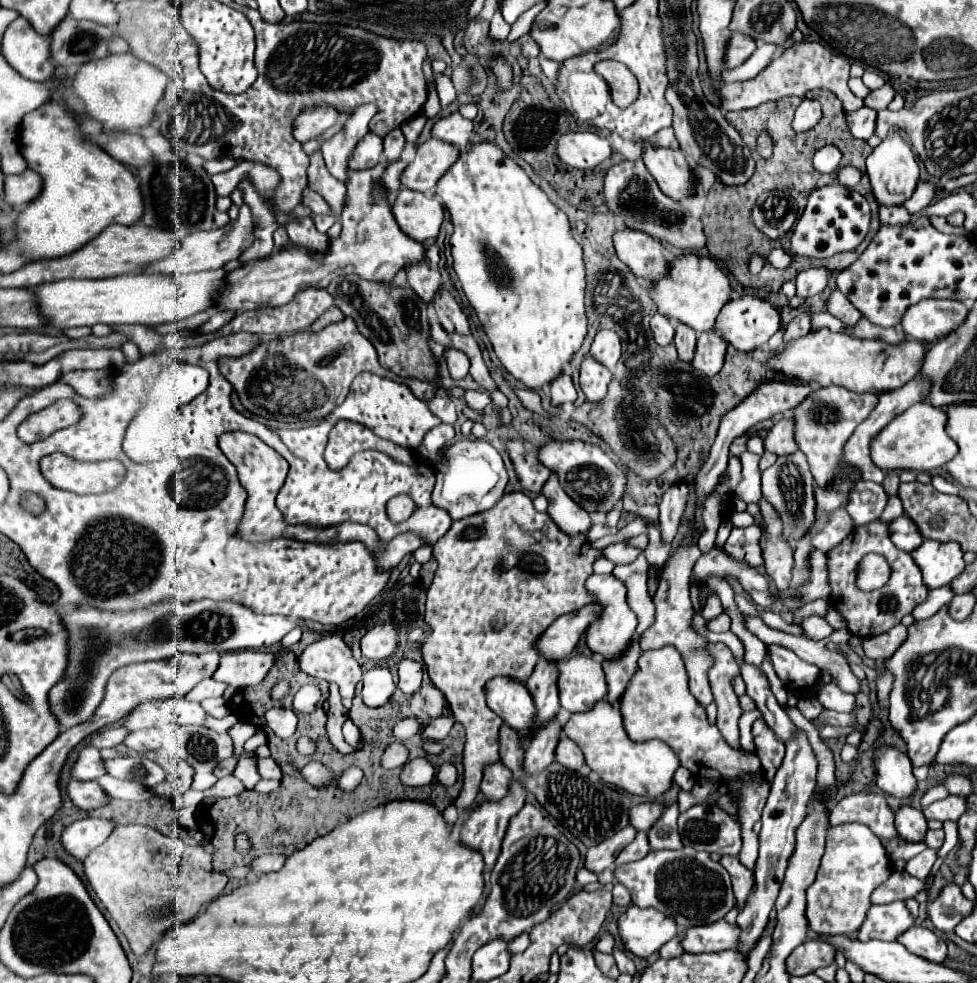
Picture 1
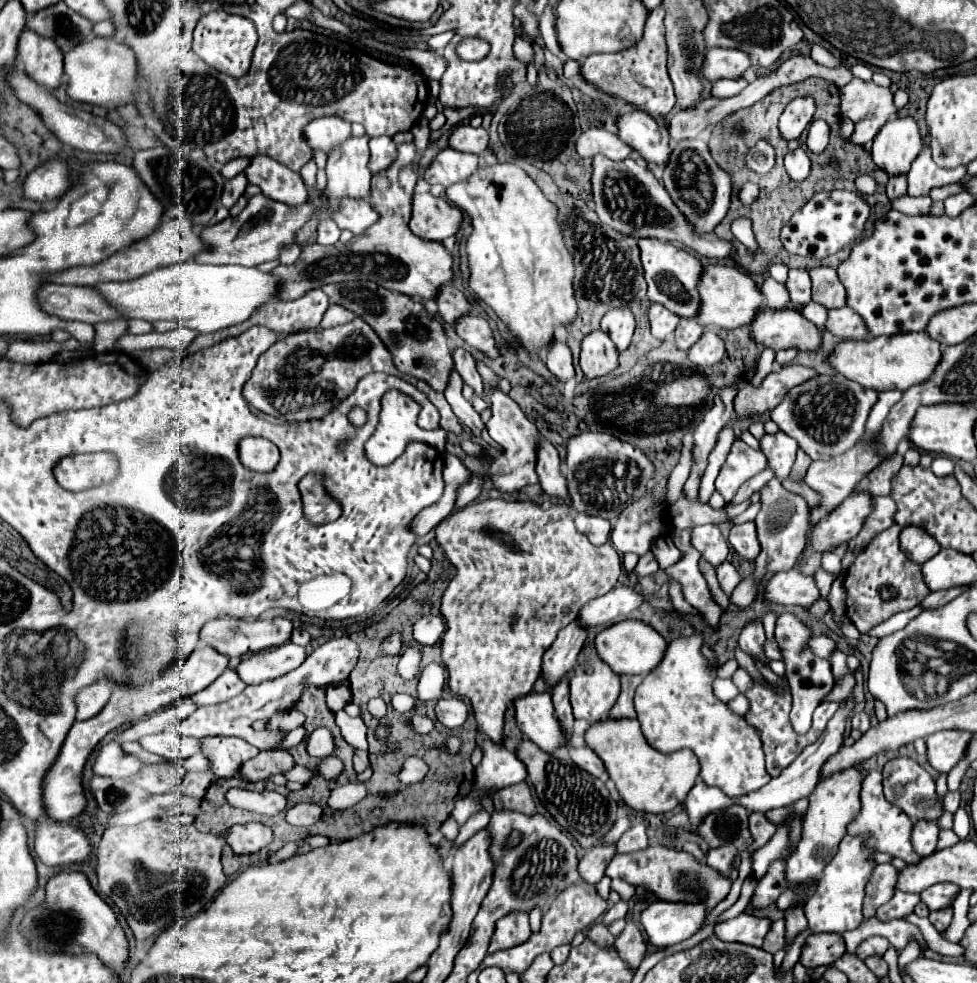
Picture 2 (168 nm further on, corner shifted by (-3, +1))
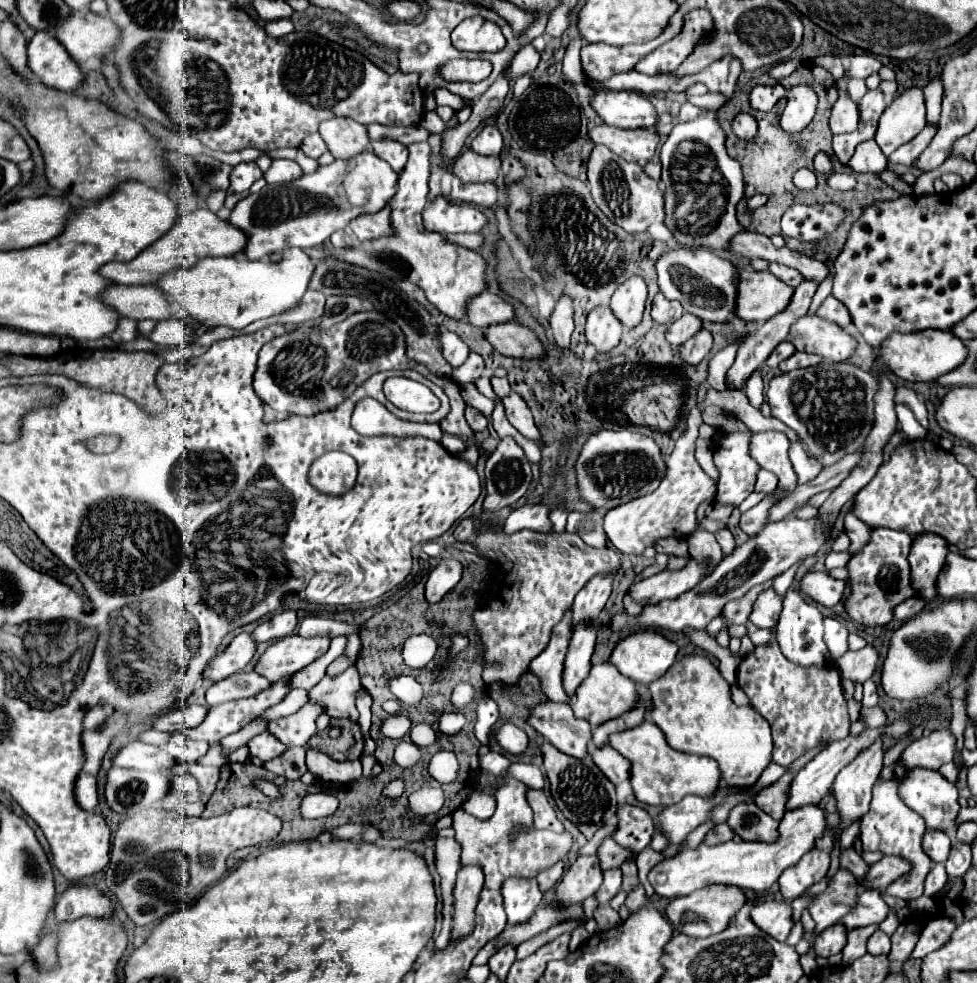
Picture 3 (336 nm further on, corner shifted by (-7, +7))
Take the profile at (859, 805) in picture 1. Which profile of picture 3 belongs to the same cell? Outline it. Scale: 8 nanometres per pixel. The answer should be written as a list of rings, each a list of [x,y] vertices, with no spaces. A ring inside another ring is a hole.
[[[895,780],[877,782],[873,786],[871,810],[861,818],[861,824],[859,824],[859,840],[863,844],[863,852],[875,852],[875,850],[879,850],[883,854],[893,854],[893,856],[907,858],[913,864],[911,874],[907,874],[907,876],[895,880],[893,884],[889,884],[887,890],[885,890],[885,894],[903,898],[905,902],[923,896],[925,876],[927,876],[927,872],[933,866],[933,862],[929,860],[929,856],[921,848],[921,838],[923,838],[925,830],[927,830],[925,820],[921,820],[921,816],[917,816],[913,810],[909,810],[901,802],[901,798],[897,796],[897,782]]]

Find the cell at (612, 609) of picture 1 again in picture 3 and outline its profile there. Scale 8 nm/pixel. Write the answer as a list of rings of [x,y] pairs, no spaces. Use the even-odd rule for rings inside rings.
[[[643,630],[633,632],[617,642],[611,654],[613,666],[639,684],[651,684],[667,672],[677,658],[677,644],[665,636]]]

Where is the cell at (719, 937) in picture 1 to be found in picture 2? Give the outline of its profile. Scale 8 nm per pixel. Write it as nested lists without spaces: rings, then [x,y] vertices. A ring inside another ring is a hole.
[[[741,912],[733,920],[721,922],[715,926],[715,934],[719,938],[725,938],[725,942],[741,942],[741,944],[751,944],[761,948],[763,938],[771,930],[771,920],[765,916]]]

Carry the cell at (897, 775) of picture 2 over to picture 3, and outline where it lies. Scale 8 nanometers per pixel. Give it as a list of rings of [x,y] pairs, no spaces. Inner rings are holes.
[[[907,768],[901,784],[899,784],[899,796],[901,800],[923,816],[927,828],[933,830],[949,830],[953,832],[953,820],[957,816],[959,804],[957,804],[957,788],[953,782],[945,780],[939,772],[929,772],[927,768]]]

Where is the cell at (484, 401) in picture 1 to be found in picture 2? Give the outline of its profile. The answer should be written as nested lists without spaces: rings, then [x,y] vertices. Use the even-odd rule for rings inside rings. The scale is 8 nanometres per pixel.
[[[455,348],[455,350],[453,350],[453,362],[455,362],[455,368],[457,368],[457,372],[461,374],[463,382],[469,384],[469,386],[475,390],[475,394],[481,396],[481,392],[483,392],[483,382],[481,382],[481,376],[479,376],[479,372],[477,372],[475,358],[473,358],[467,350]]]

